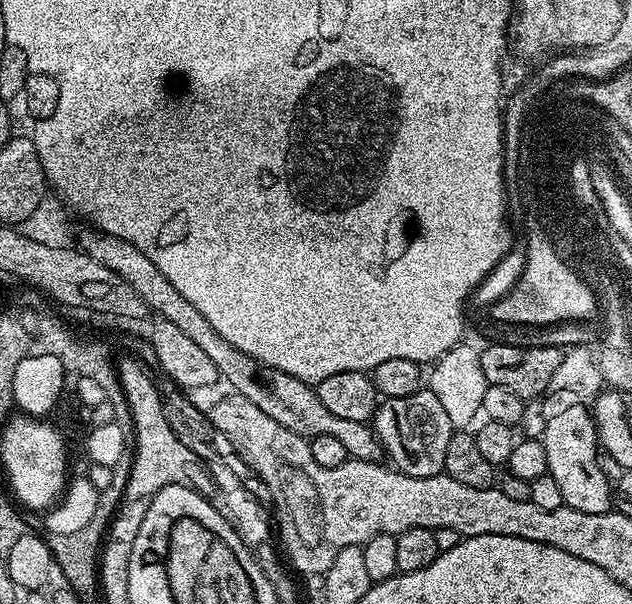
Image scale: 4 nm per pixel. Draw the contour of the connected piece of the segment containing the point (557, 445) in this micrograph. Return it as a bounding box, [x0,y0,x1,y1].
[542,404,613,514]

